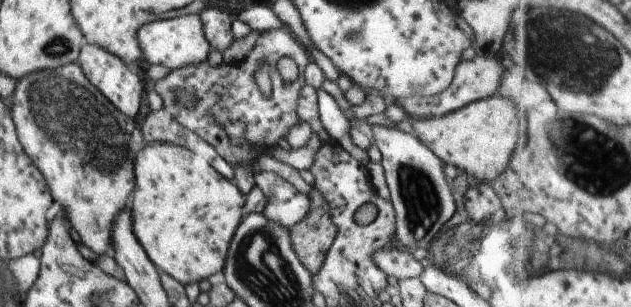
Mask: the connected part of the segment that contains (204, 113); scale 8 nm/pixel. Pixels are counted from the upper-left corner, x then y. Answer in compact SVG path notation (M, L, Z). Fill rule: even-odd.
M278 27L263 32L240 61L209 66L204 60L197 65L172 69L165 78L154 82L153 89L160 94L162 108L168 115L178 120L178 123L180 118L186 118L190 122L190 130L203 138L232 168L246 167L254 174L250 164L260 154L266 155L264 147L278 145L280 140L284 140L288 128L300 122L296 114L297 100L305 82L303 72L310 59L308 52L292 33L286 27ZM282 56L292 58L297 66L297 78L291 83L284 82L276 68L276 62ZM261 61L273 73L268 97L260 94L255 81L255 71ZM179 91L187 91L197 99L197 103L190 108L181 105L175 97Z

